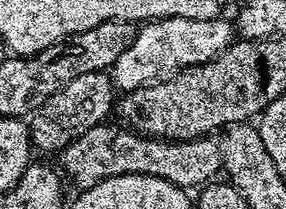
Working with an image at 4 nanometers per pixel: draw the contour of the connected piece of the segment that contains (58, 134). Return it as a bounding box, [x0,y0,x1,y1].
[27,72,115,154]

